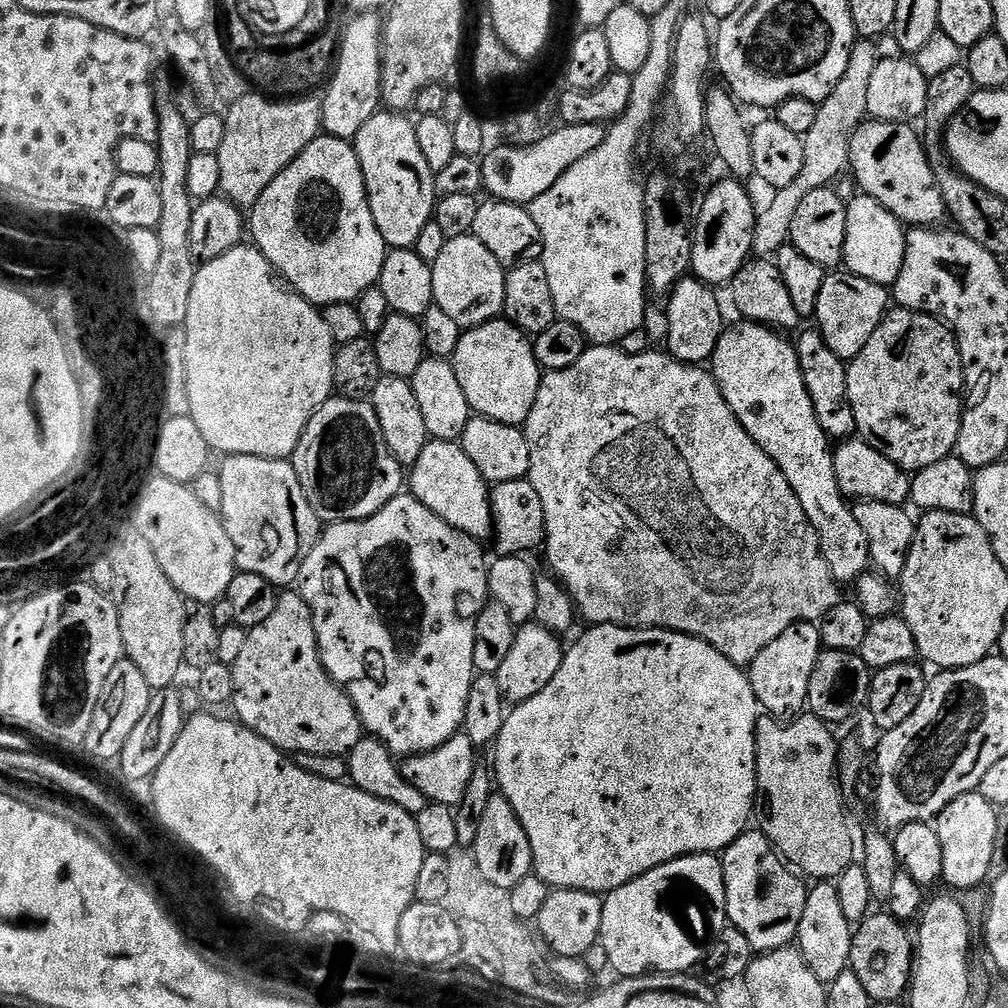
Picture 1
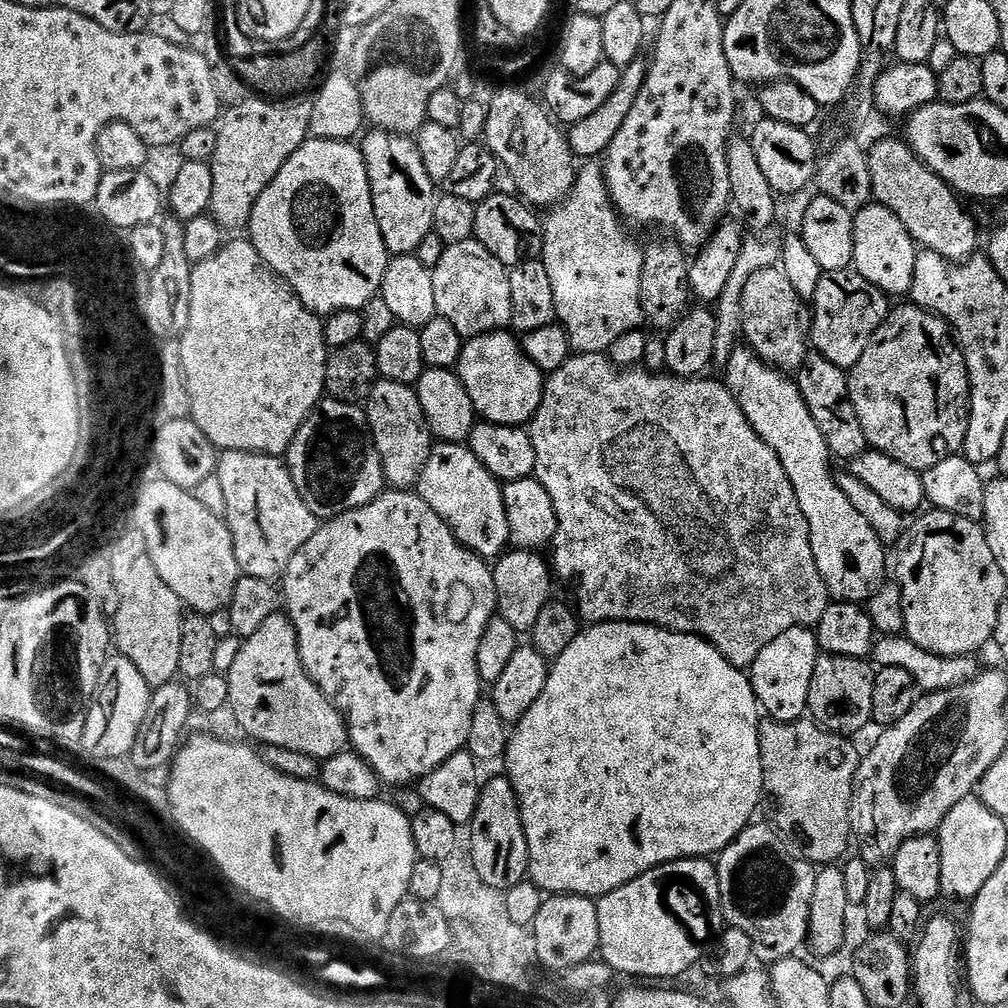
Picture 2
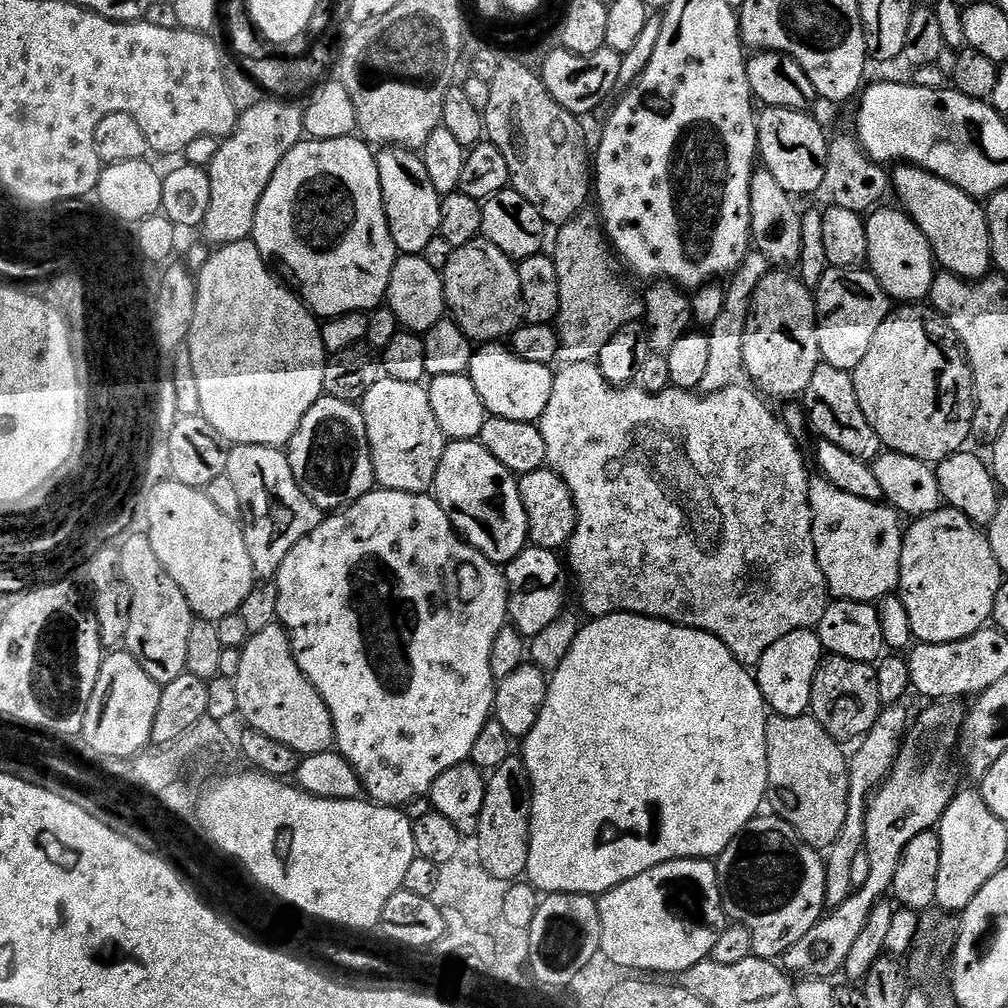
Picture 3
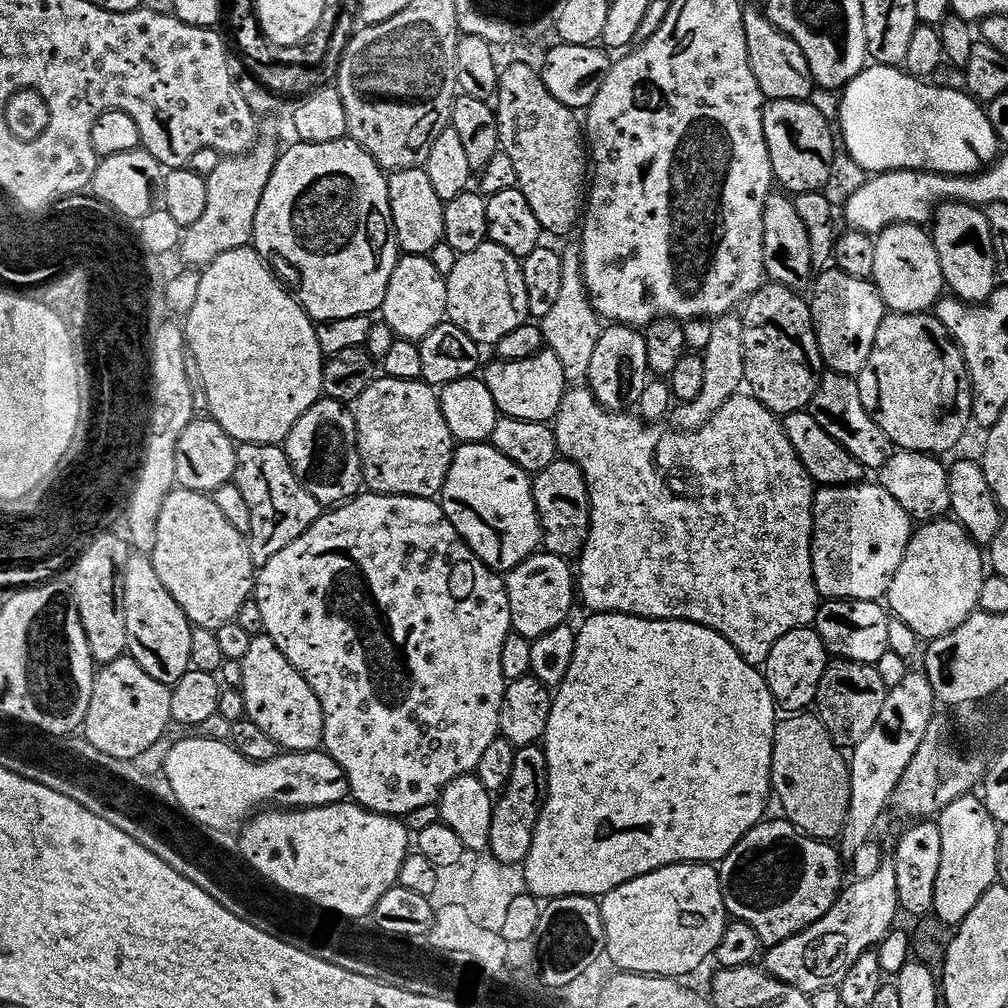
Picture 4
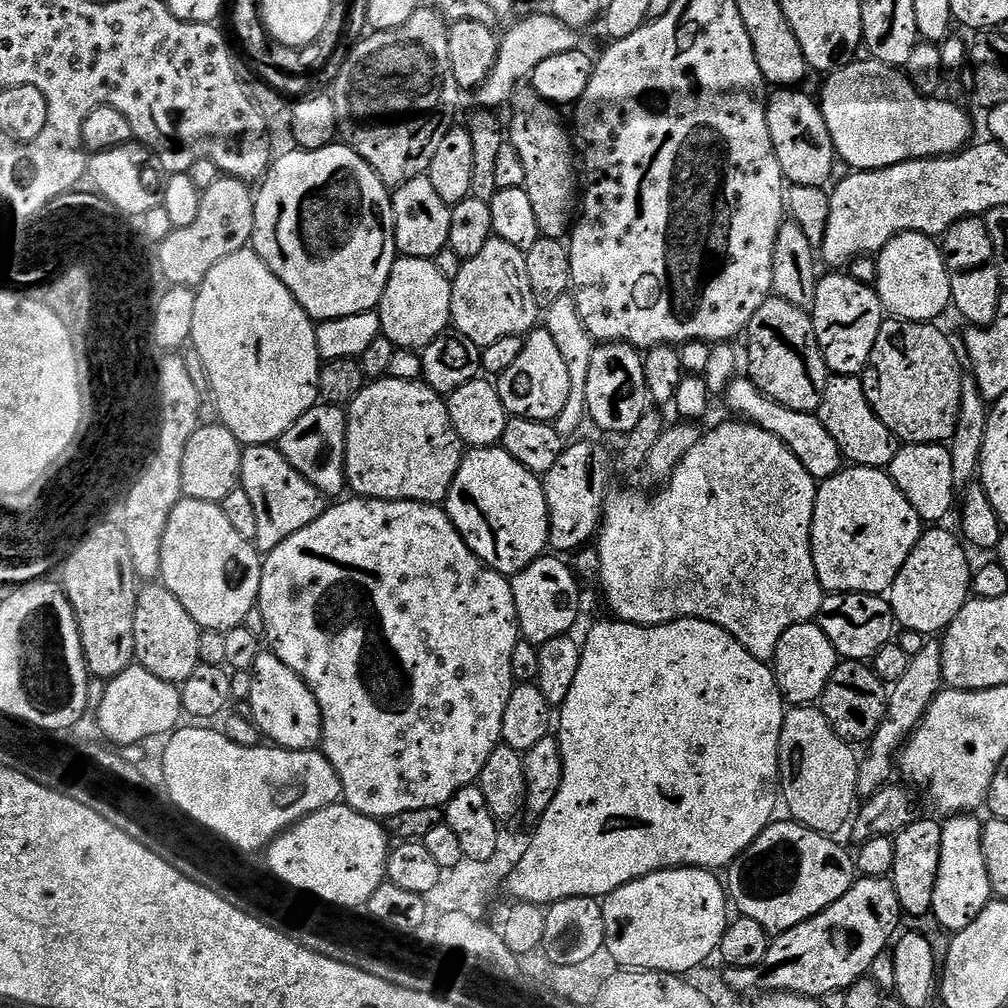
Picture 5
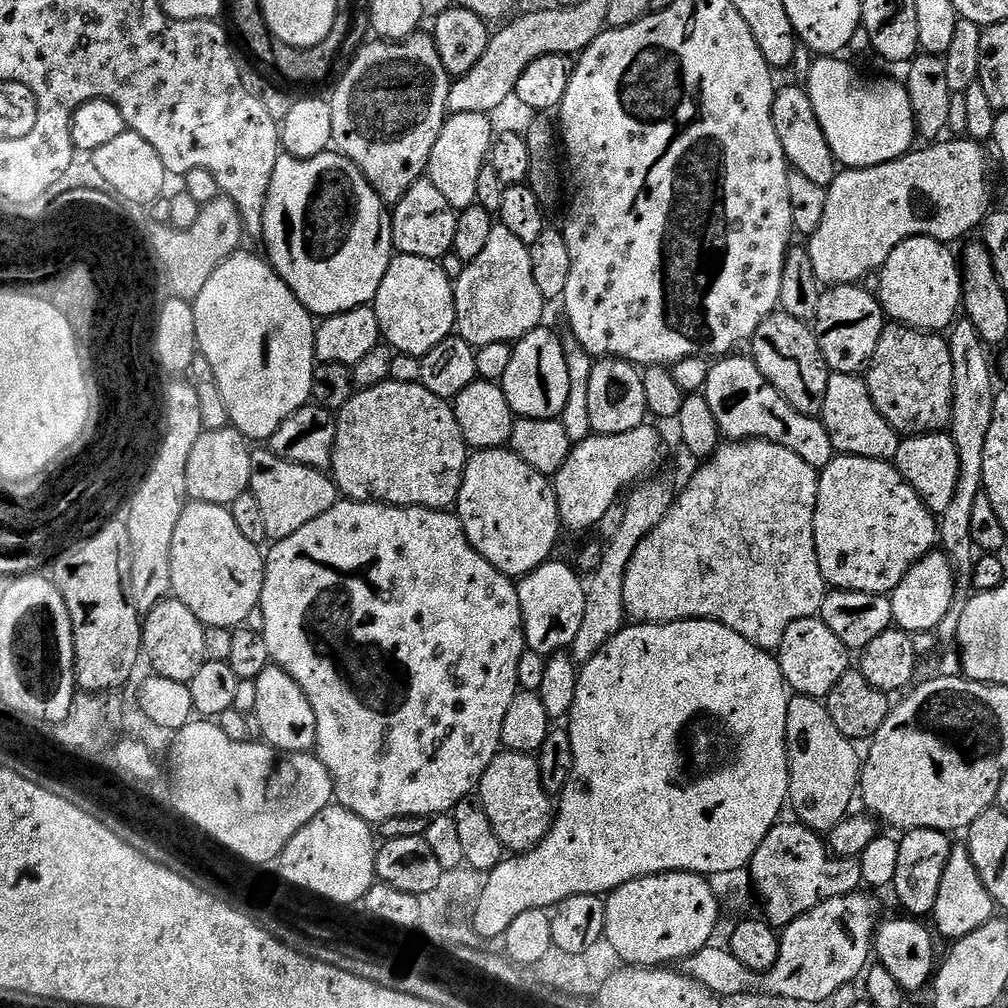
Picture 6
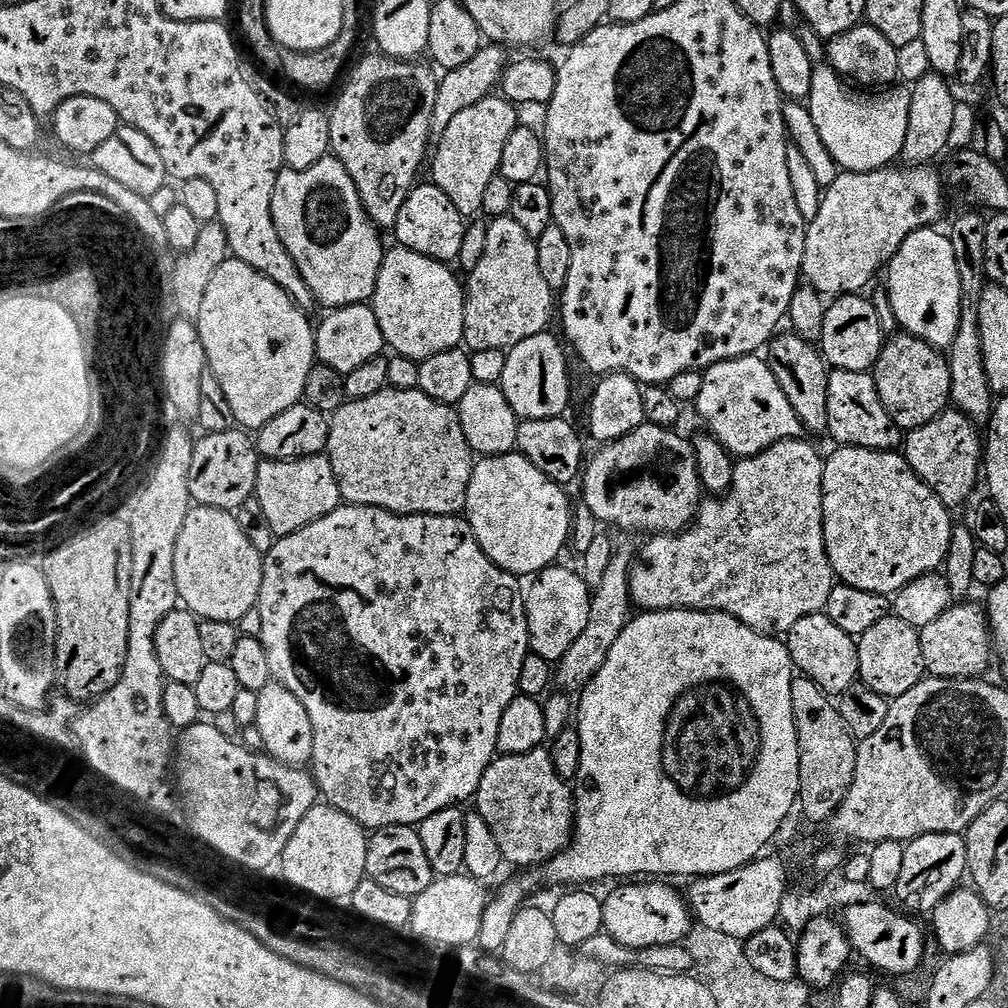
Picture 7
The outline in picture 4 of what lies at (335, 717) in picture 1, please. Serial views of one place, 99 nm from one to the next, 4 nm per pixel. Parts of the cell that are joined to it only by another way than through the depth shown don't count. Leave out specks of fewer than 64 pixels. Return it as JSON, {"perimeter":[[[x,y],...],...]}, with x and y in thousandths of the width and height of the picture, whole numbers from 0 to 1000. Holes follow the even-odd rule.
{"perimeter":[[[264,630],[252,631],[248,646],[240,656],[240,686],[243,692],[243,711],[287,747],[313,746],[321,737],[321,709],[319,700],[308,685],[308,677],[300,673],[292,661],[272,641]]]}

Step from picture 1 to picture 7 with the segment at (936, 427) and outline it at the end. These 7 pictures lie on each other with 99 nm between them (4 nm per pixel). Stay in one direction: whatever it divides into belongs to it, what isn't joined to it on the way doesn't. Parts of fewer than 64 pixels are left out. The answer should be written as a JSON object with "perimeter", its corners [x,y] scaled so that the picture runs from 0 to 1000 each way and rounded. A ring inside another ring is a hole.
{"perimeter":[[[886,332],[873,348],[867,372],[871,395],[875,395],[879,411],[883,411],[885,418],[894,427],[919,423],[919,419],[927,419],[927,415],[941,408],[944,392],[940,354],[934,346],[923,343],[910,333]]]}

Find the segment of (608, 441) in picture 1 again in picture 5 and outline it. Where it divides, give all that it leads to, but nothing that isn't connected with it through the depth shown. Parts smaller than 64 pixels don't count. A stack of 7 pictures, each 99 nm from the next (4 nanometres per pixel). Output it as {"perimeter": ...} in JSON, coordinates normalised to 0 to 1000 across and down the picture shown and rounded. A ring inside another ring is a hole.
{"perimeter":[[[723,416],[723,421],[714,421],[707,429],[699,428],[694,434],[692,442],[688,442],[688,446],[685,446],[685,450],[681,450],[677,454],[677,458],[662,473],[659,485],[652,492],[638,492],[635,488],[611,488],[604,487],[599,497],[599,510],[597,519],[593,525],[593,537],[595,536],[595,579],[599,582],[599,591],[603,594],[603,599],[607,602],[606,610],[613,615],[619,615],[623,619],[637,619],[646,621],[648,619],[664,619],[670,615],[699,615],[708,621],[712,621],[716,625],[720,625],[731,635],[736,641],[740,641],[740,645],[744,645],[744,649],[748,649],[748,653],[759,657],[769,656],[770,646],[772,645],[772,633],[776,633],[776,629],[780,629],[780,625],[784,625],[784,621],[792,621],[809,616],[810,611],[813,607],[813,602],[818,593],[818,585],[812,577],[812,569],[808,565],[808,554],[806,553],[806,515],[808,514],[808,498],[810,497],[810,485],[812,477],[803,470],[800,462],[796,462],[796,458],[792,458],[792,454],[784,445],[776,439],[772,435],[768,435],[768,431],[764,431],[760,427],[756,427],[750,421],[735,419],[733,416]]]}

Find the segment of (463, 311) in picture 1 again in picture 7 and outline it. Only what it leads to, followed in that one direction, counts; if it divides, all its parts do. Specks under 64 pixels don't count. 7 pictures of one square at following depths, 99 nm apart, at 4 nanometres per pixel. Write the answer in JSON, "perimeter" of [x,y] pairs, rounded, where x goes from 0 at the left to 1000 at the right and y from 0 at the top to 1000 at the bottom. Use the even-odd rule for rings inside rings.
{"perimeter":[[[507,214],[491,215],[483,225],[481,252],[470,268],[463,271],[460,286],[459,344],[468,349],[509,345],[522,335],[538,331],[545,324],[548,313],[550,317],[550,291],[546,284],[542,284],[538,271],[534,268],[534,248],[530,235],[522,232],[522,228],[518,228],[518,224],[514,224],[514,220],[510,220]]]}

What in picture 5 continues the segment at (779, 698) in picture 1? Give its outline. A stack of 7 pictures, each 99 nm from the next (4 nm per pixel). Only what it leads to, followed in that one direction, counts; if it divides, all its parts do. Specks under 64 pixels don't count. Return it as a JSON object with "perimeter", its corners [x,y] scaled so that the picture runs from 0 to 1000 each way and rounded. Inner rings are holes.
{"perimeter":[[[809,617],[784,621],[776,633],[772,633],[772,645],[768,656],[770,680],[779,695],[786,700],[806,700],[813,695],[819,685],[819,677],[827,669],[831,652],[827,637],[815,629],[813,620]]]}

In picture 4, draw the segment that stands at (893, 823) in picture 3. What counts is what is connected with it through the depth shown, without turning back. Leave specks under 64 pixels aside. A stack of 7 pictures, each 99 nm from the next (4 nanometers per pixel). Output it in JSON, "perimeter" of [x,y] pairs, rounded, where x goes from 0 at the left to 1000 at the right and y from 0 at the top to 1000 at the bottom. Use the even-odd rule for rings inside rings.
{"perimeter":[[[879,855],[871,863],[871,867],[864,871],[846,872],[834,884],[821,906],[812,911],[812,915],[780,931],[780,935],[765,938],[757,945],[758,963],[768,971],[782,975],[801,986],[832,978],[843,965],[847,954],[859,943],[872,938],[890,916],[889,905],[894,904],[891,895],[892,870],[888,856]]]}

